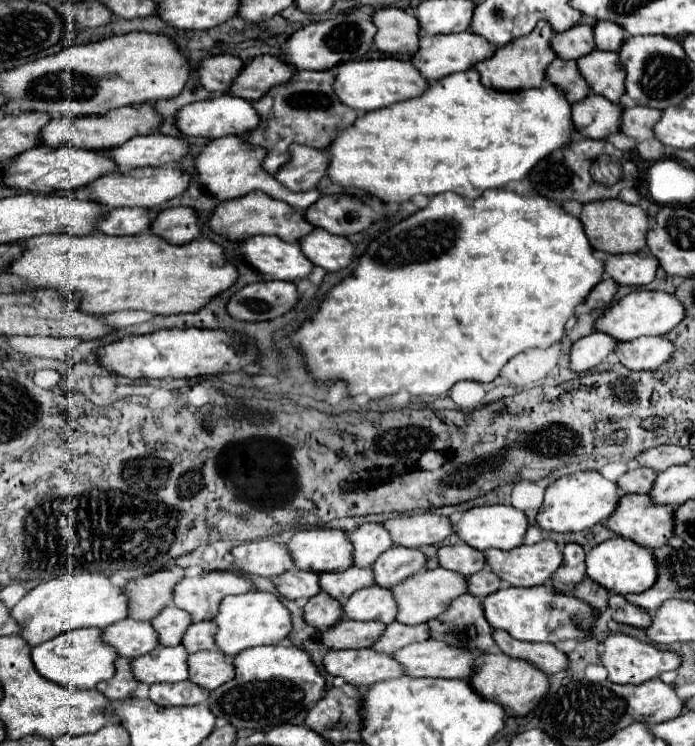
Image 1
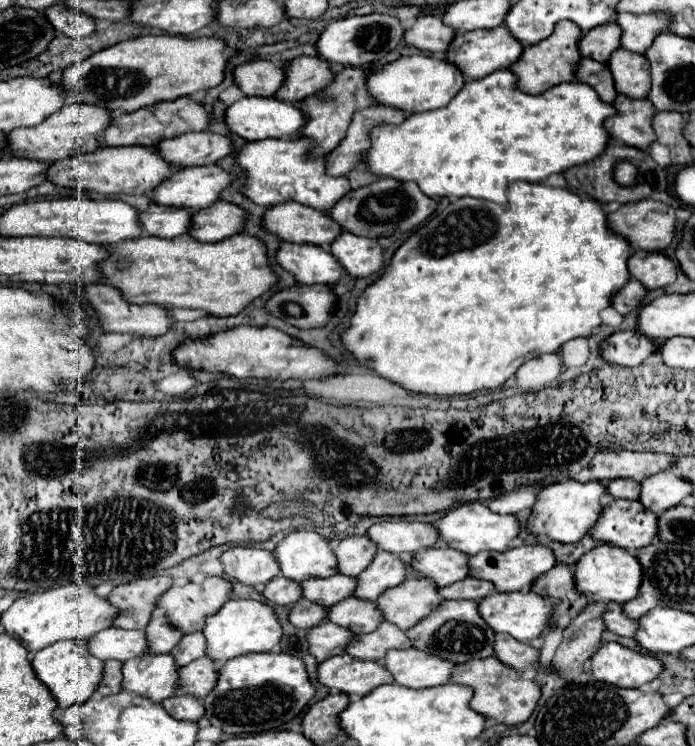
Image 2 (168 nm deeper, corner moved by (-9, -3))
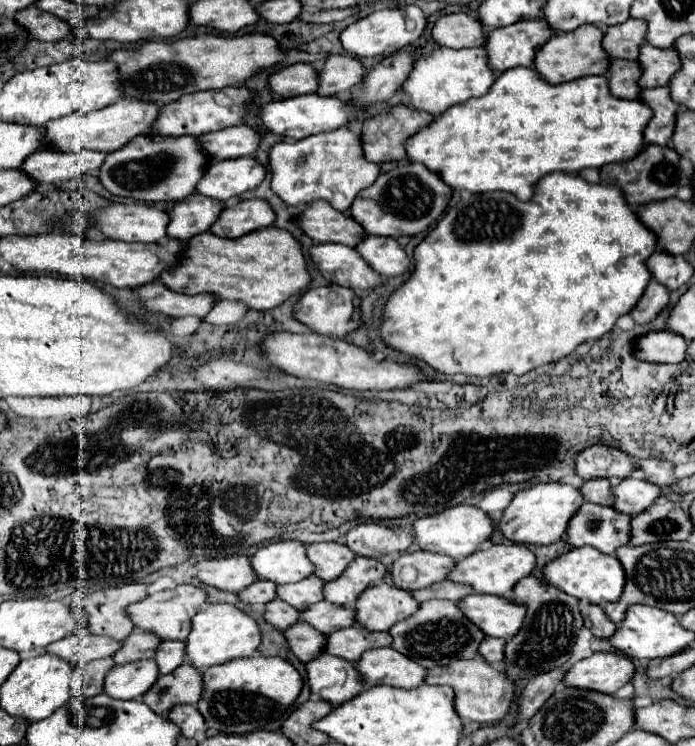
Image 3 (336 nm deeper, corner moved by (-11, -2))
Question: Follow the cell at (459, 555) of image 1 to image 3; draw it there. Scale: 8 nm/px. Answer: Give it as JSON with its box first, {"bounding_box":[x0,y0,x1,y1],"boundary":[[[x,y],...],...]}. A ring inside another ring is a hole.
{"bounding_box":[391,551,455,591],"boundary":[[[413,551],[403,553],[391,569],[393,583],[407,591],[417,591],[447,579],[455,567],[455,559],[431,551]]]}

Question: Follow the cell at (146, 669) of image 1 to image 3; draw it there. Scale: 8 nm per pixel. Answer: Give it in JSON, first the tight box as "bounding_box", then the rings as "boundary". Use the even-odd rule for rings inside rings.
{"bounding_box":[105,659,159,699],"boundary":[[[153,659],[115,665],[105,679],[105,693],[113,699],[139,699],[159,679],[159,667]]]}

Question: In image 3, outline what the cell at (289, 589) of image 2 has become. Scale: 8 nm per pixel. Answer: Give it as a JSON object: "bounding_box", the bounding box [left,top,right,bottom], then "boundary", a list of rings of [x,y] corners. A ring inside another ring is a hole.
{"bounding_box":[239,579,277,603],"boundary":[[[259,579],[251,587],[243,589],[239,593],[239,597],[245,603],[269,603],[269,601],[275,601],[275,587],[277,587],[277,583],[267,583],[267,581]]]}

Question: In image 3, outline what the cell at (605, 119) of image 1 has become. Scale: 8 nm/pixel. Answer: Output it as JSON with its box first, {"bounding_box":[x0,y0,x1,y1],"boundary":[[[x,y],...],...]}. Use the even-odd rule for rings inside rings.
{"bounding_box":[639,87,677,145],"boundary":[[[655,87],[655,89],[643,89],[639,95],[641,103],[647,103],[651,107],[653,117],[645,127],[645,141],[655,145],[667,145],[667,141],[673,135],[675,129],[675,113],[677,105],[669,97],[669,87]]]}

